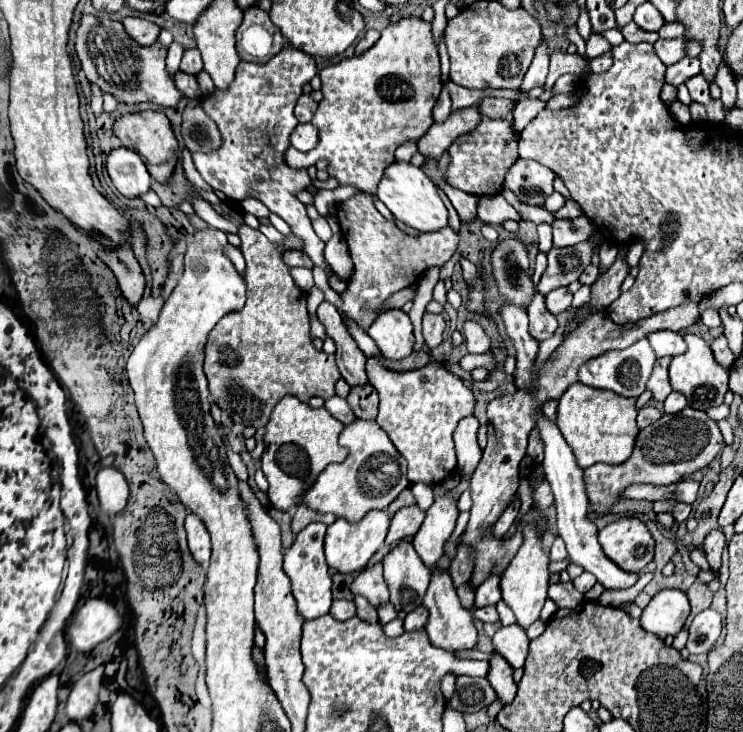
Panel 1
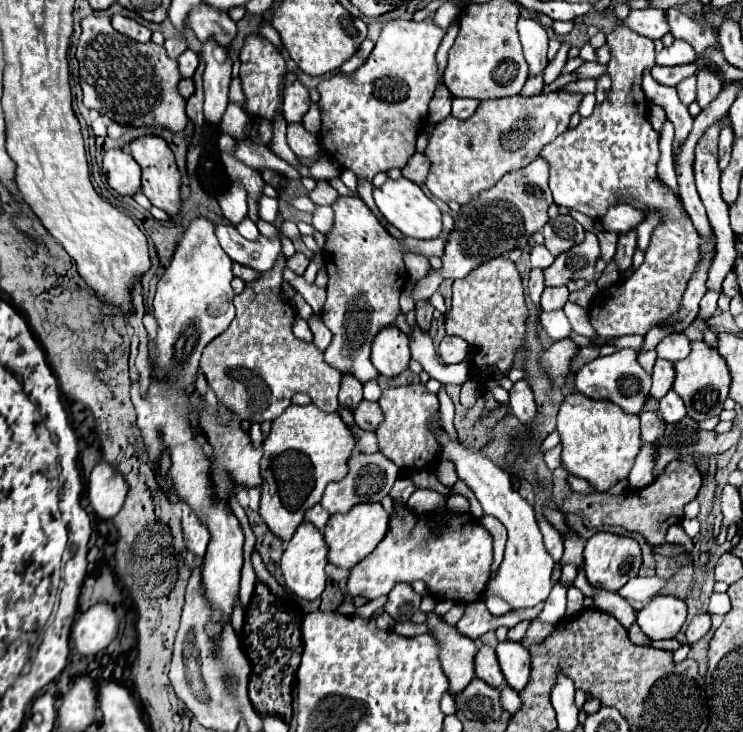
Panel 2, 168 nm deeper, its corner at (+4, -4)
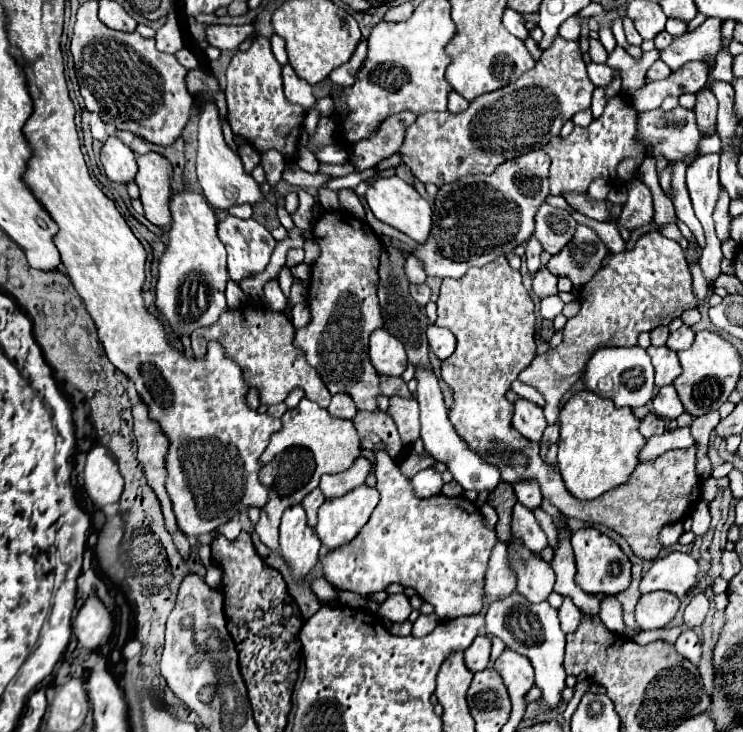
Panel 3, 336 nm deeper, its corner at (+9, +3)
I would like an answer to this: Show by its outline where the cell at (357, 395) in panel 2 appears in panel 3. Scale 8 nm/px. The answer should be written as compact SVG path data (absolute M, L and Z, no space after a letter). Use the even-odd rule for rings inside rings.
M336 394L336 396L332 396L328 412L336 418L350 418L352 420L356 416L356 406L352 404L352 398L348 394Z

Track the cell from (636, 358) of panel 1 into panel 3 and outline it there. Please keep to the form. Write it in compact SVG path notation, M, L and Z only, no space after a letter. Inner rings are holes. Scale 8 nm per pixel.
M632 346L632 348L600 348L590 358L590 362L586 364L584 384L586 384L588 390L592 390L592 392L596 392L596 394L600 394L604 398L612 398L618 408L622 408L622 406L628 406L628 408L646 406L652 400L652 396L656 394L654 368L652 368L650 356L640 346Z

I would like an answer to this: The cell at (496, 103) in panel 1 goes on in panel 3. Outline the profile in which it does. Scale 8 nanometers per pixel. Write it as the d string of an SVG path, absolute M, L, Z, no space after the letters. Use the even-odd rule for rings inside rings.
M450 92L450 96L448 96L448 112L458 114L458 112L464 112L468 106L470 106L470 102L464 96L460 96L458 92Z

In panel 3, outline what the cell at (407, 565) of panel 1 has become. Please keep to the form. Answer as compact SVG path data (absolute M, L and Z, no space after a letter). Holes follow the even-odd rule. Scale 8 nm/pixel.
M390 594L386 602L380 604L380 618L392 622L406 622L412 612L412 606L404 594Z

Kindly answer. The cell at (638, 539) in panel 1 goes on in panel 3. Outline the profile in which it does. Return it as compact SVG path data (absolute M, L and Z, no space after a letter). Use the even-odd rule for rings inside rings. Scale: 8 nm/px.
M582 528L572 534L572 548L576 554L576 584L588 594L616 596L630 586L630 560L620 546L596 528Z

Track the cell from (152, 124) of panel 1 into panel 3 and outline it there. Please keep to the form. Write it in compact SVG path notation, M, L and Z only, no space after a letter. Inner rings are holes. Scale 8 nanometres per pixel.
M156 152L136 156L138 174L136 184L140 188L140 202L144 216L160 228L170 228L170 176L172 166Z

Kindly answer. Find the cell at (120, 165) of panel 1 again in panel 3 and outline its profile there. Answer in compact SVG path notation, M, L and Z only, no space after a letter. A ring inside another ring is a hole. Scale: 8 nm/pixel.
M108 136L102 146L102 166L112 182L130 182L136 176L134 152L116 136Z

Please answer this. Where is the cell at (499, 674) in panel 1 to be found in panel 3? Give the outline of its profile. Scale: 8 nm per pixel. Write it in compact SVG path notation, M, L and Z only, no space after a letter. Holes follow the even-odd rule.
M482 634L476 636L476 640L464 652L464 662L470 668L470 672L478 672L478 670L488 668L488 664L490 664L490 640Z

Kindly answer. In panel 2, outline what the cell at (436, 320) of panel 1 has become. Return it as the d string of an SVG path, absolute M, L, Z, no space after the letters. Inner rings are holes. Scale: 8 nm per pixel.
M419 301L417 303L417 325L423 331L429 331L431 321L433 321L433 307L427 301Z

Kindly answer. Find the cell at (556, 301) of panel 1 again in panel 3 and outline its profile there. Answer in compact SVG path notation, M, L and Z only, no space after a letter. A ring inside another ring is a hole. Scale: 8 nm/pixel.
M540 266L538 272L532 276L532 290L534 290L534 294L538 294L540 298L550 296L550 294L558 294L556 282L558 282L558 278L556 278L552 272L548 272L546 266Z

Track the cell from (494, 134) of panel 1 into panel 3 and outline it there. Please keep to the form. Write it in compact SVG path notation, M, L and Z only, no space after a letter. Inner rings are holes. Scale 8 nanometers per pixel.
M556 36L554 44L546 52L542 52L542 58L536 62L532 70L524 72L516 82L508 84L506 88L476 96L470 102L468 110L460 114L450 114L450 112L420 114L416 122L406 128L404 142L398 148L398 154L402 156L402 162L412 170L412 174L424 184L432 182L440 186L468 174L492 174L502 162L532 152L536 148L542 148L554 136L558 136L564 122L568 122L576 112L590 108L594 88L596 86L590 82L586 74L586 64L582 60L580 44Z

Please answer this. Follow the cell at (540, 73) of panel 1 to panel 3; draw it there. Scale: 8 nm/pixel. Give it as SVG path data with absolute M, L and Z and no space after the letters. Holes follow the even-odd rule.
M506 8L506 10L504 10L502 22L504 22L504 26L508 28L508 32L512 32L516 38L524 40L524 38L530 36L530 32L524 28L524 18L522 18L522 14L516 14L512 8Z

